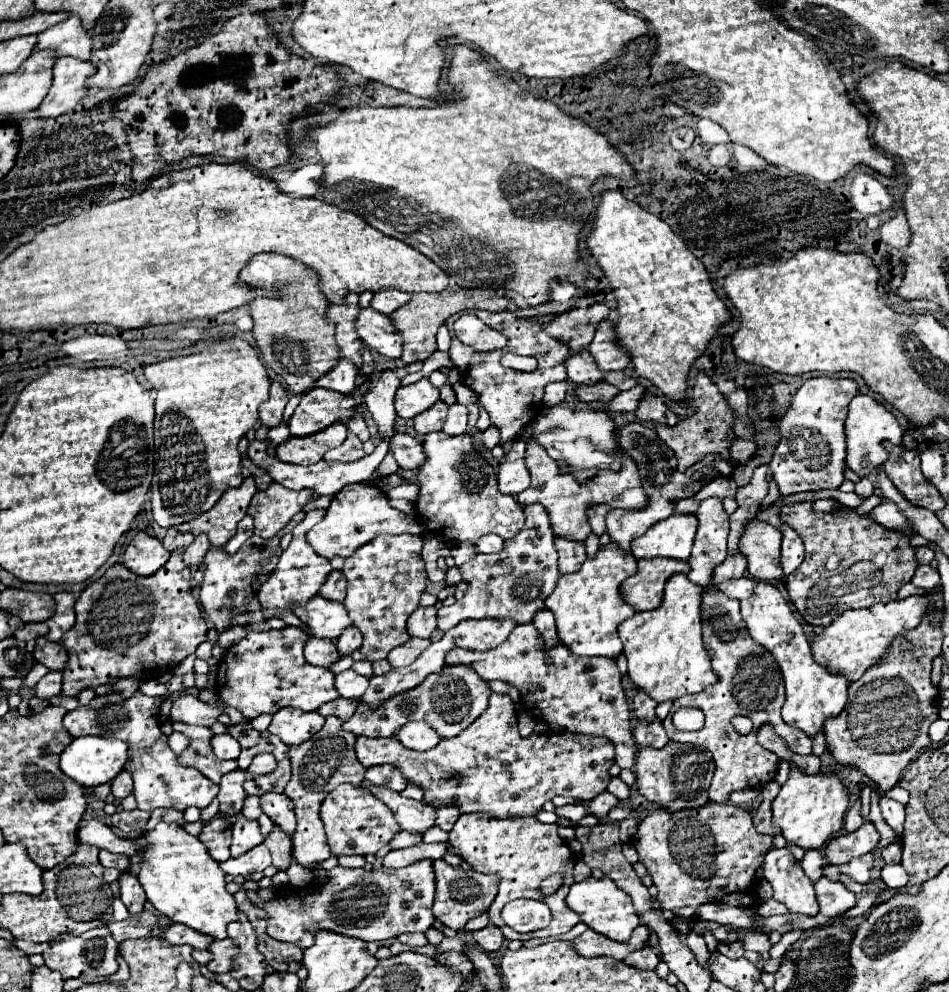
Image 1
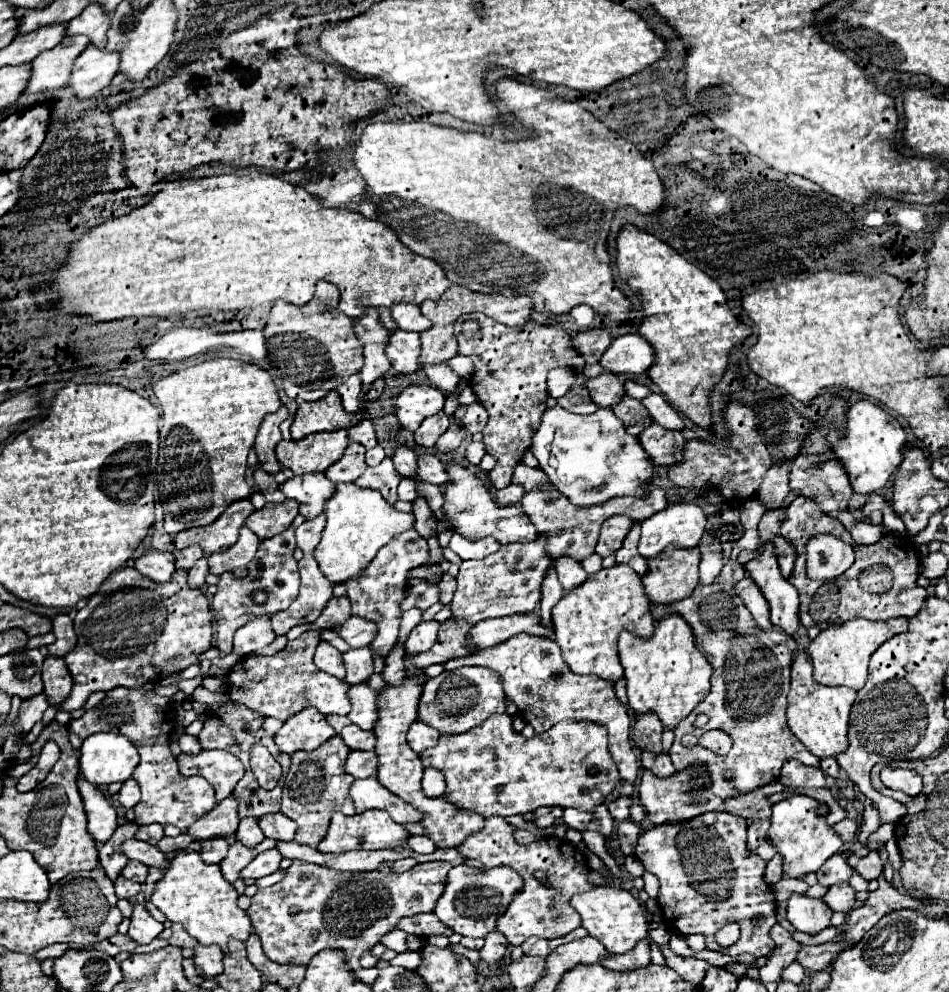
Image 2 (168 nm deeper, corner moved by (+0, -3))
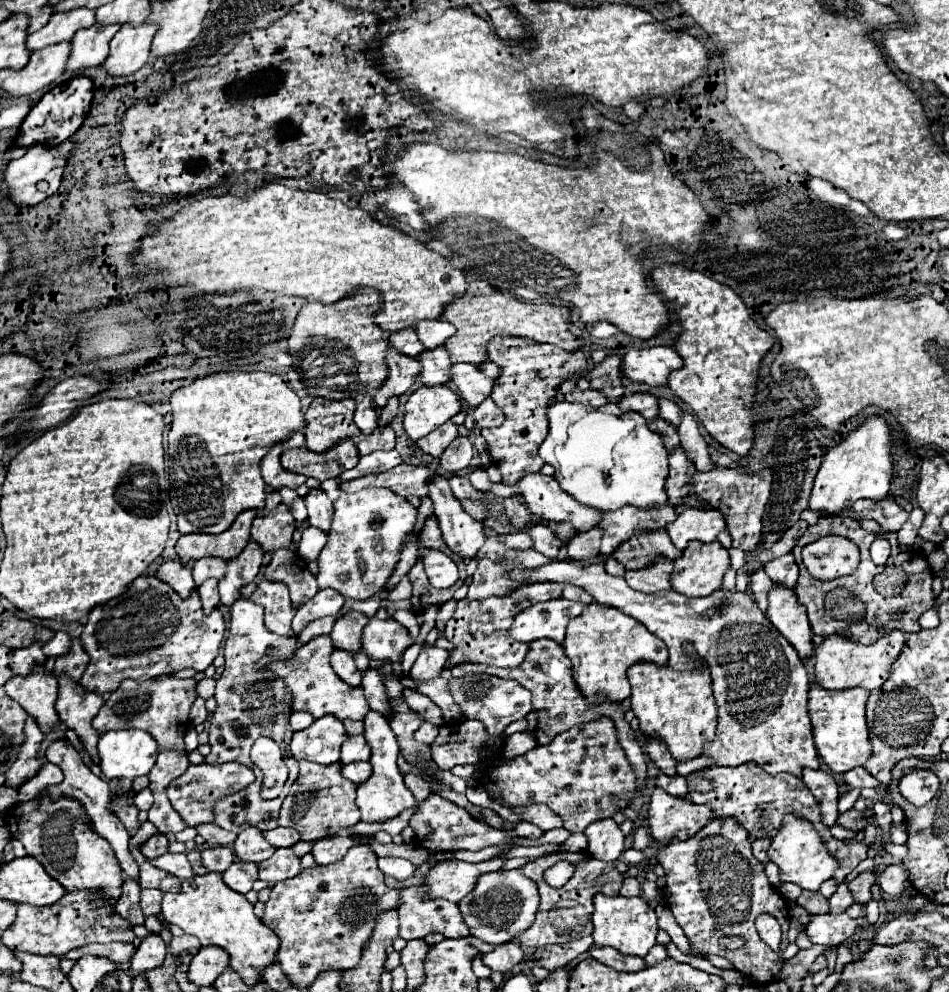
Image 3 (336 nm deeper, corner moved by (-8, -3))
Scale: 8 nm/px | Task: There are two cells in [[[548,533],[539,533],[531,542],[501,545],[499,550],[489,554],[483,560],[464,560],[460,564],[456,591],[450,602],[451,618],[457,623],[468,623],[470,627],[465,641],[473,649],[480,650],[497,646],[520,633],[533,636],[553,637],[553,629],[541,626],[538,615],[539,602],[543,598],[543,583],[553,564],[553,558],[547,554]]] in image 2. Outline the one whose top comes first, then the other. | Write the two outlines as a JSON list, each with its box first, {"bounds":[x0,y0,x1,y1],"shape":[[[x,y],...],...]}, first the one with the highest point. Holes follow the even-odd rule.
[{"bounds":[450,533,553,624],"shape":[[[539,533],[531,542],[501,545],[483,560],[464,560],[460,564],[456,591],[450,602],[451,618],[457,623],[476,624],[486,618],[538,612],[543,583],[553,564],[547,554],[548,533]]]},{"bounds":[465,612,553,649],"shape":[[[538,612],[507,617],[486,618],[470,627],[465,641],[473,649],[497,646],[520,633],[553,637],[553,629],[541,626]]]}]

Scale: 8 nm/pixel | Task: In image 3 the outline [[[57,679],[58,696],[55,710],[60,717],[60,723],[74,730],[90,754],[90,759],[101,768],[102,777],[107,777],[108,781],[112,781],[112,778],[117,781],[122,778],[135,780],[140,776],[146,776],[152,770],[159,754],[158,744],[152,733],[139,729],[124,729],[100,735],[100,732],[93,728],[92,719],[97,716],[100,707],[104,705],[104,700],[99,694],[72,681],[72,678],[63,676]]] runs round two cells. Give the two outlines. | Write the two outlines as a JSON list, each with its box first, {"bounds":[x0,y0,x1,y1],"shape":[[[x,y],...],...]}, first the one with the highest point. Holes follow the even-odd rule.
[{"bounds":[55,677,104,764],"shape":[[[57,677],[58,696],[55,710],[60,717],[60,723],[74,730],[84,748],[90,754],[94,764],[100,764],[101,760],[97,753],[97,743],[100,732],[92,726],[95,718],[104,705],[104,700],[94,692],[84,688],[80,683],[72,681],[69,677]]]},{"bounds":[97,729,159,781],"shape":[[[124,729],[100,735],[97,743],[102,777],[108,781],[135,780],[152,770],[159,754],[152,733],[139,729]]]}]

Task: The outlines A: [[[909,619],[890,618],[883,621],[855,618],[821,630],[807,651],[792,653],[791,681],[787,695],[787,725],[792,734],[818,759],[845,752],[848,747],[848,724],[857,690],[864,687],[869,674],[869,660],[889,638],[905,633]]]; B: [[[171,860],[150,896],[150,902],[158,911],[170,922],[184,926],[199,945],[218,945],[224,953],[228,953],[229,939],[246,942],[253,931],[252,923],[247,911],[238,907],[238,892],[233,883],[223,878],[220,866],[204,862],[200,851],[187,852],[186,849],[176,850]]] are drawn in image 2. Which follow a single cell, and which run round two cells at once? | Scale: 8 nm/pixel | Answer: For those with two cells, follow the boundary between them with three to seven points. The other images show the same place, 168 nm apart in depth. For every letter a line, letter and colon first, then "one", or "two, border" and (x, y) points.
A: two, border (807, 651), (812, 664), (812, 676), (819, 683), (830, 686), (846, 685), (856, 691)
B: one

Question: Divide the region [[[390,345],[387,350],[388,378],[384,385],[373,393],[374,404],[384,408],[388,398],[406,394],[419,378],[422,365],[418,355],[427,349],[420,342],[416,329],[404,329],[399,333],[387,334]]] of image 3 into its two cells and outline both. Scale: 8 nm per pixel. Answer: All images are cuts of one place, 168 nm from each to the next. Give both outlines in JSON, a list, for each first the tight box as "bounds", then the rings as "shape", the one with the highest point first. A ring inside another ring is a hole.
[{"bounds":[387,329,427,358],"shape":[[[404,329],[399,333],[389,333],[387,334],[387,340],[391,347],[412,358],[418,358],[418,355],[427,349],[420,342],[416,329]]]},{"bounds":[373,347,422,408],"shape":[[[394,347],[387,350],[388,378],[384,385],[373,393],[374,404],[377,408],[384,408],[388,398],[406,394],[414,382],[419,378],[422,365],[417,358],[405,356]]]}]

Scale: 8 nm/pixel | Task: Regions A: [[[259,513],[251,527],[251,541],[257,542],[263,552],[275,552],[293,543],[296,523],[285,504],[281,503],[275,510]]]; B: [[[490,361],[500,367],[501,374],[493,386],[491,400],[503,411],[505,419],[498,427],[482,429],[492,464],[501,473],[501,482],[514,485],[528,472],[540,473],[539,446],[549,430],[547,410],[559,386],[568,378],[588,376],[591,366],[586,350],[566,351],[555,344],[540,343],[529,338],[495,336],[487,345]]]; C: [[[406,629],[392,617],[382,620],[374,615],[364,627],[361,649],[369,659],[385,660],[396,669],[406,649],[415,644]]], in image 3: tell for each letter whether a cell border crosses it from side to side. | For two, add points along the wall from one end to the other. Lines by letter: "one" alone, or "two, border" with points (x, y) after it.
A: one
B: one
C: one

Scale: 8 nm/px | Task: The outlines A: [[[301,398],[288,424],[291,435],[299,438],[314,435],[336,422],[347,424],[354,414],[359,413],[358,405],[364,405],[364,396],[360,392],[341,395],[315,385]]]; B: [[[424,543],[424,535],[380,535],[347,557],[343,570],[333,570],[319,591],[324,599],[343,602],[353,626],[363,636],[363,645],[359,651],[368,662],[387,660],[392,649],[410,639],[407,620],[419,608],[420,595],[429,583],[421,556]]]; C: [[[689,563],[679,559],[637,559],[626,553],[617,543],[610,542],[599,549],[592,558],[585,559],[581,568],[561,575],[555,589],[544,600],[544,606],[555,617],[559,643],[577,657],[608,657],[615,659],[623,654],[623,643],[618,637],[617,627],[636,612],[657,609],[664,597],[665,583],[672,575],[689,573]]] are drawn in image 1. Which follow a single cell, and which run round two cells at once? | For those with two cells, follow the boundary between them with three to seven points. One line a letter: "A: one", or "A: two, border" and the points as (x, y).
A: one
B: two, border (341, 571), (346, 582), (346, 594), (343, 601)
C: two, border (637, 560), (636, 571), (620, 585), (622, 597), (637, 611)

